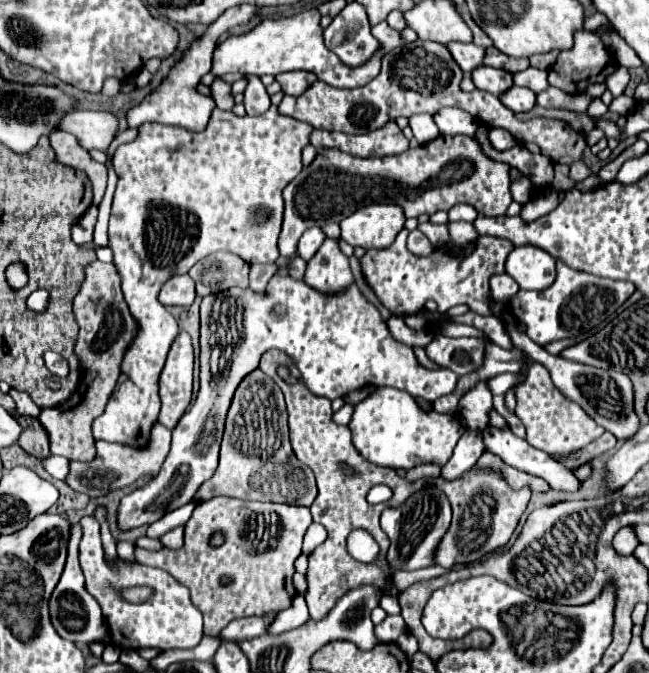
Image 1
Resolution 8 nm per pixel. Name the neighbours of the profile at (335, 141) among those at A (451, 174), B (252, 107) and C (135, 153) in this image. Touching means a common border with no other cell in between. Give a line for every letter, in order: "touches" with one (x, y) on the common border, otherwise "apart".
A: touches (361, 156)
B: apart
C: touches (310, 134)

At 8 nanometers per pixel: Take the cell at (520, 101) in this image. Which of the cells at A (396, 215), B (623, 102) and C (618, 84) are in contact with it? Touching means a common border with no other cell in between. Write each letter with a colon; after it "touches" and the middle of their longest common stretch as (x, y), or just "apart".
A: apart
B: apart
C: apart

